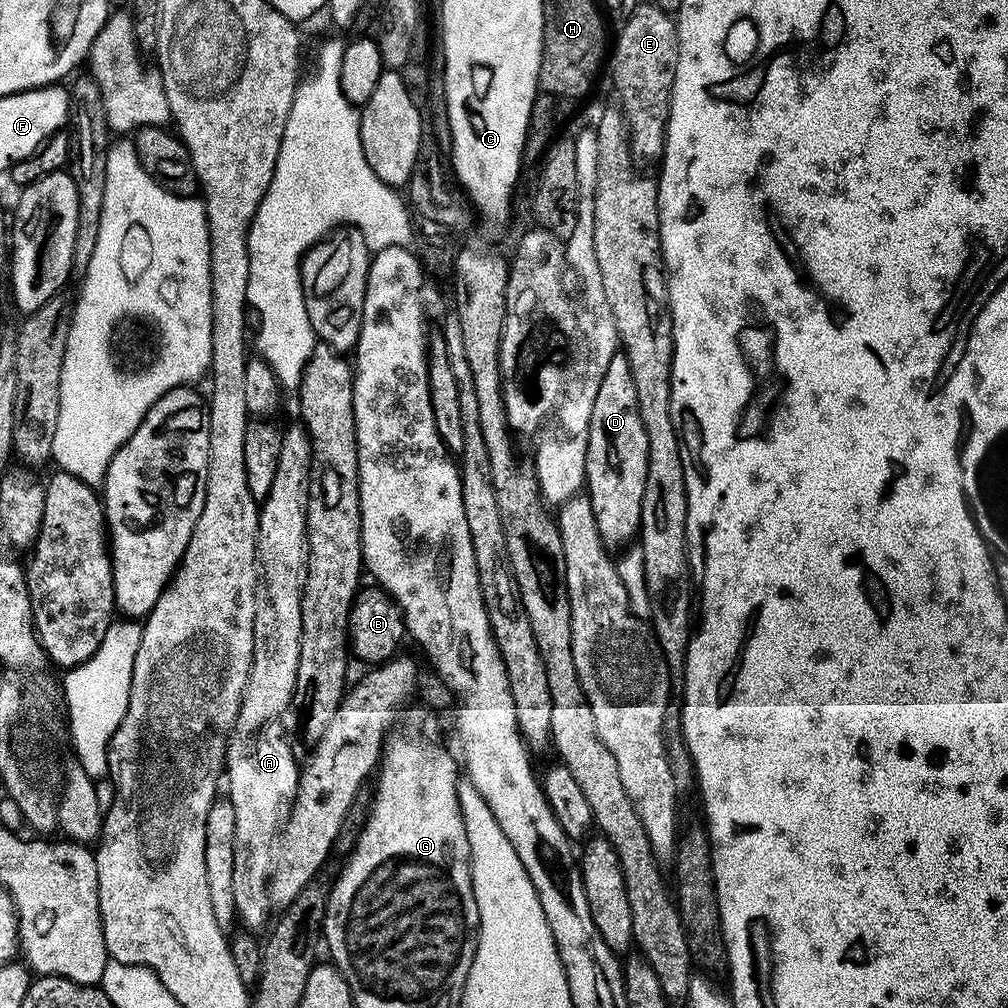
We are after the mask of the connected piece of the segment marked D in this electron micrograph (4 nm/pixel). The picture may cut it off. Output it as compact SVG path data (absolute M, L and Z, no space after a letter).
M617 350L614 358L610 358L610 366L606 366L602 383L598 385L594 410L590 410L584 471L586 495L592 507L596 530L609 550L623 549L629 543L627 540L631 536L633 539L640 531L647 465L646 426L642 426L638 393L634 390L634 374L630 372L630 362L623 351Z

